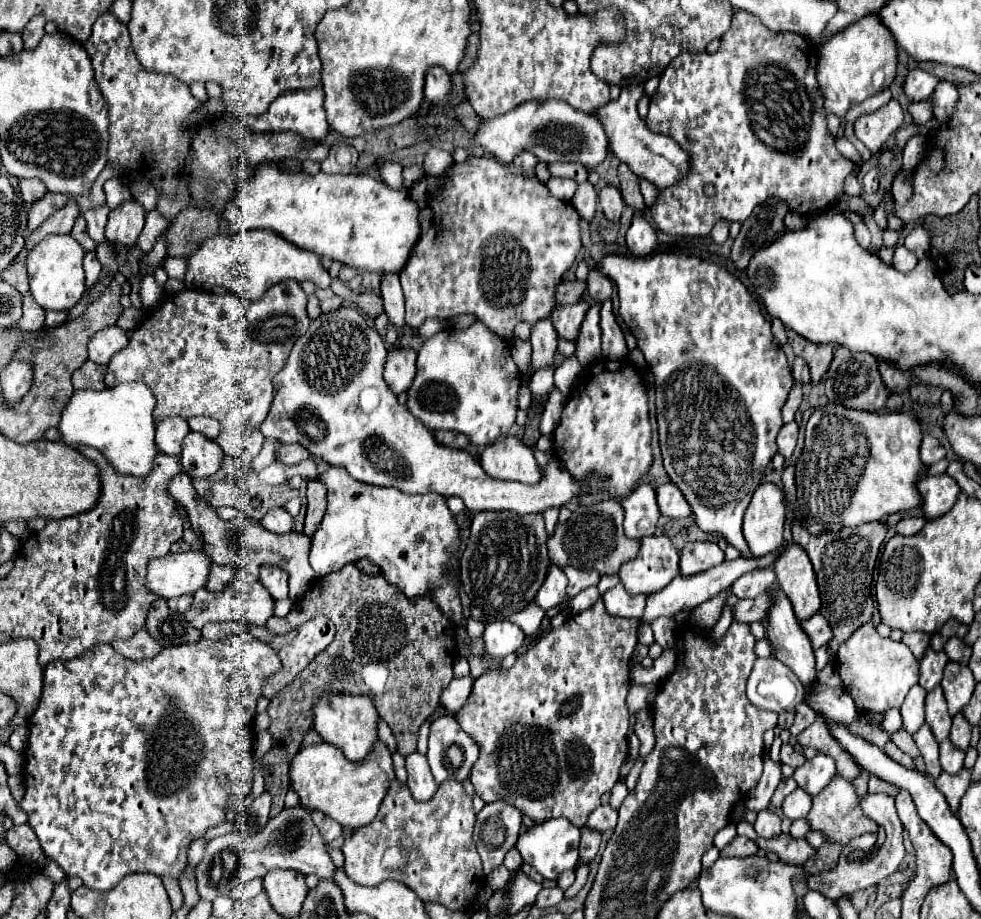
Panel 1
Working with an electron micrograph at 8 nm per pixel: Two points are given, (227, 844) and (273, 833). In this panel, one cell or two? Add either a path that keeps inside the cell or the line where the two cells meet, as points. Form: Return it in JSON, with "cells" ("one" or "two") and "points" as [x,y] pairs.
{"cells":"one","points":[[231,842]]}

